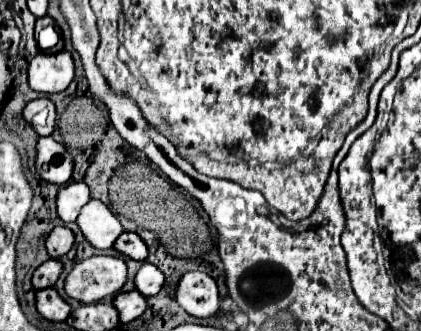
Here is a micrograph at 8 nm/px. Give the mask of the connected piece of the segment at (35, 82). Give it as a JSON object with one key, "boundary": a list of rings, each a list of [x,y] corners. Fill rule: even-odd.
{"boundary":[[[39,52],[29,62],[29,88],[39,94],[53,94],[63,92],[71,80],[73,80],[73,58],[69,52],[57,52],[57,54],[45,54]]]}

